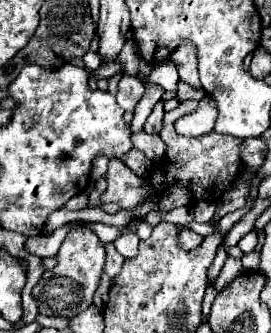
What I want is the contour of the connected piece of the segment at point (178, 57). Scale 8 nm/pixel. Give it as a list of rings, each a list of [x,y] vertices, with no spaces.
[[[183,42],[179,44],[179,48],[175,52],[171,52],[171,60],[175,62],[177,70],[179,70],[179,78],[187,84],[191,84],[193,88],[201,90],[199,84],[199,76],[197,76],[197,50],[191,42]]]

